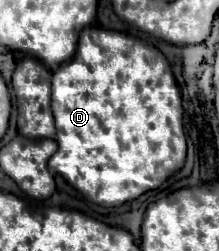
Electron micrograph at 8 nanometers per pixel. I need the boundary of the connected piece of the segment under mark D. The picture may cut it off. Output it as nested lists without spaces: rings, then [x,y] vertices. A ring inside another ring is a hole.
[[[88,26],[80,32],[78,40],[78,50],[70,62],[64,62],[52,76],[52,112],[56,120],[56,142],[58,142],[58,152],[48,160],[48,170],[53,174],[62,174],[68,184],[72,184],[78,192],[82,192],[90,202],[102,204],[102,206],[120,206],[128,200],[138,198],[140,194],[158,188],[170,174],[182,168],[186,160],[186,136],[184,136],[184,110],[182,110],[182,98],[180,90],[174,82],[170,64],[166,56],[154,48],[152,44],[146,44],[138,38],[132,38],[128,34],[116,32],[116,30],[102,30]]]

